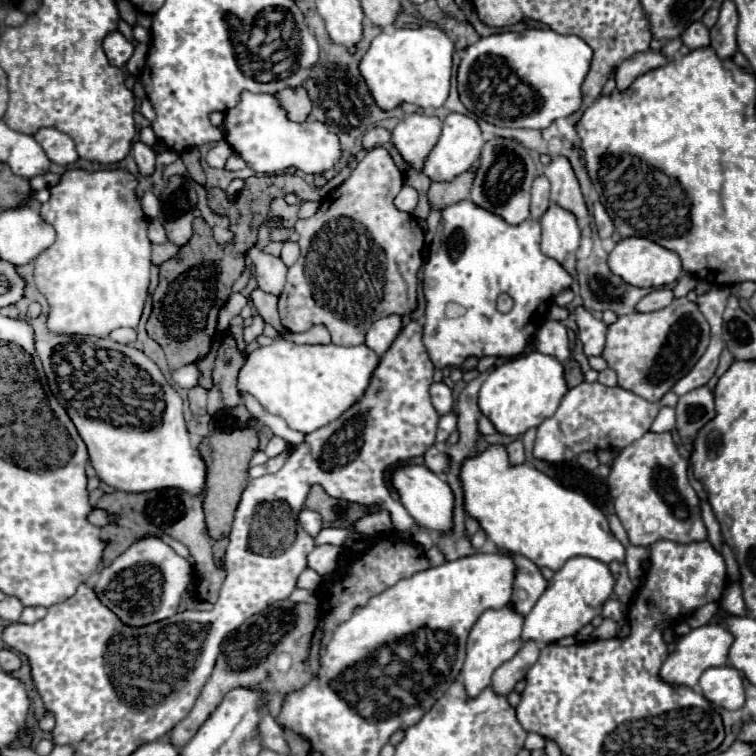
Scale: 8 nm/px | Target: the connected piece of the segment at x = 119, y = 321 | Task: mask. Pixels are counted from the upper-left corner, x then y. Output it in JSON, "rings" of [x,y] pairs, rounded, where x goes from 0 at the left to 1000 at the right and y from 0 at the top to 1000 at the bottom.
{"rings":[[[91,225],[81,243],[67,249],[67,265],[54,270],[57,291],[75,307],[73,323],[46,344],[46,376],[65,397],[62,434],[67,439],[142,447],[152,434],[181,434],[197,389],[200,320],[179,246],[179,235],[165,225]]]}

